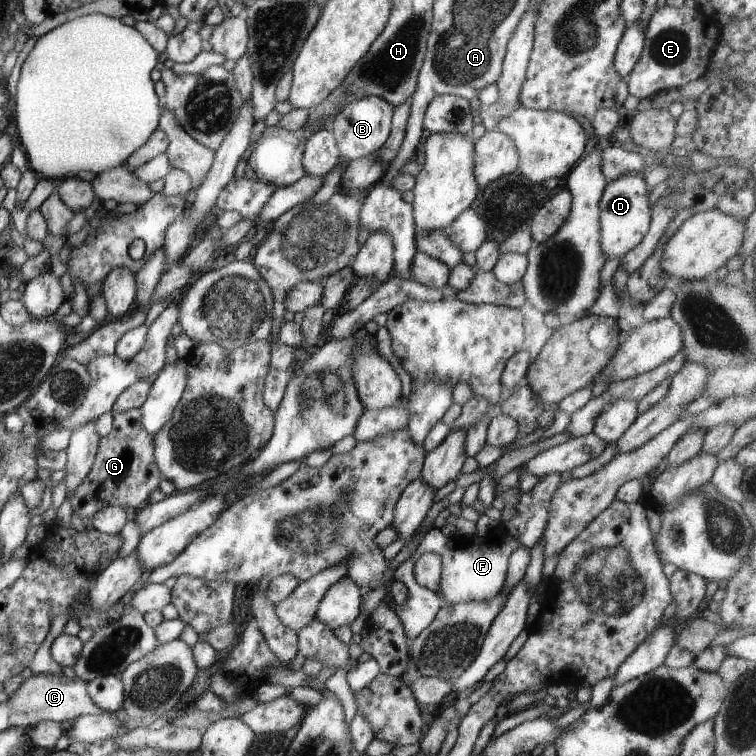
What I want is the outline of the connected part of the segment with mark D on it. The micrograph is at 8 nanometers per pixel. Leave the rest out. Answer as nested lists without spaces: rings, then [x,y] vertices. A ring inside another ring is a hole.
[[[626,172],[606,182],[598,206],[600,215],[599,246],[605,258],[622,257],[643,238],[650,223],[649,200],[644,176],[640,172]]]

